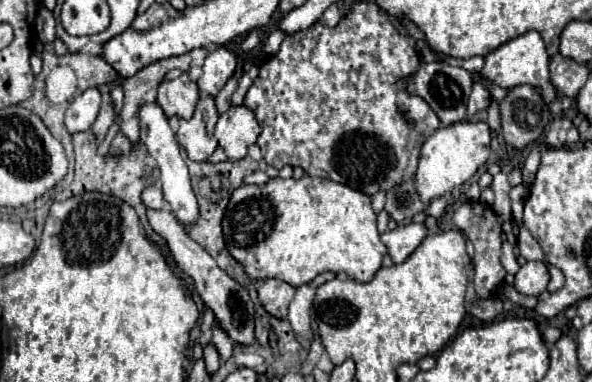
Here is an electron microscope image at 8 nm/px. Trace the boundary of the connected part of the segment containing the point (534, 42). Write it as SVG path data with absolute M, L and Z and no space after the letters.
M530 30L522 36L516 36L508 42L504 42L502 46L498 46L496 50L492 50L490 54L484 56L484 68L482 74L492 80L494 84L502 86L502 88L514 88L520 84L530 84L530 86L540 86L544 90L544 100L552 102L556 98L554 88L550 86L550 72L548 72L548 54L544 48L544 42L540 38L540 34L536 30Z

